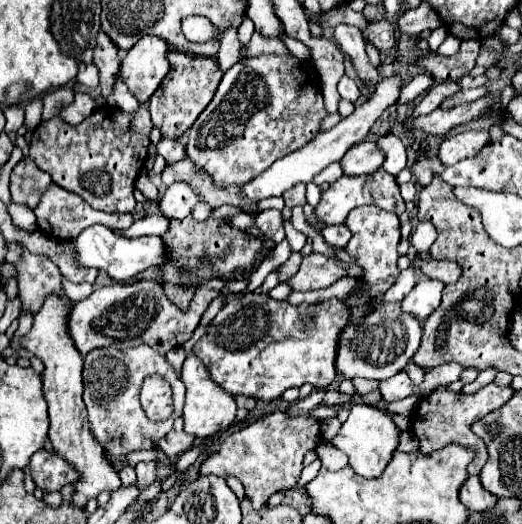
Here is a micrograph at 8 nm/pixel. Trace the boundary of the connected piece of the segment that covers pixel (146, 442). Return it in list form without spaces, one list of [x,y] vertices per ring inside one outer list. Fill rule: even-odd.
[[[139,345],[133,349],[115,349],[115,347],[97,347],[95,351],[89,351],[85,355],[85,367],[83,367],[83,401],[89,411],[91,431],[95,439],[103,445],[107,455],[115,459],[113,467],[121,471],[125,467],[123,455],[139,449],[153,449],[157,447],[157,439],[165,437],[169,433],[169,427],[173,427],[173,421],[181,417],[183,411],[183,399],[185,399],[185,385],[181,383],[175,369],[167,363],[165,355],[157,353],[149,345]],[[147,375],[161,375],[169,381],[169,385],[177,385],[177,391],[173,391],[175,409],[169,419],[165,421],[149,421],[145,411],[139,405],[139,389]]]

